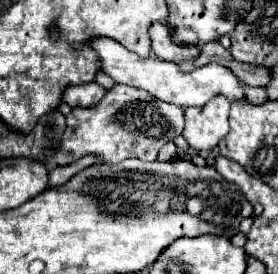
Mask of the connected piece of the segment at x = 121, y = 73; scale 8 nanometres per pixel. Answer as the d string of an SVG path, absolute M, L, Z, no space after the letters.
M98 36L98 38L90 38L86 44L90 44L90 48L98 54L102 72L108 74L114 82L126 84L126 86L134 86L134 88L142 88L142 90L150 92L152 96L156 96L158 100L164 100L164 102L170 102L170 104L188 108L188 106L206 104L206 102L208 102L212 96L216 96L216 94L224 94L224 96L228 96L230 100L240 100L240 98L244 98L244 92L242 92L242 88L238 86L238 80L236 80L234 74L232 74L228 68L224 68L222 64L212 62L212 64L200 66L200 68L196 68L196 70L192 70L192 72L182 72L174 62L166 62L166 60L160 60L160 58L156 58L156 56L142 58L142 56L138 56L136 52L126 50L122 44L118 44L118 42L112 40L112 38Z

